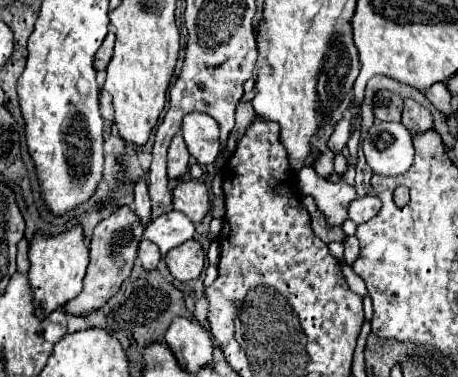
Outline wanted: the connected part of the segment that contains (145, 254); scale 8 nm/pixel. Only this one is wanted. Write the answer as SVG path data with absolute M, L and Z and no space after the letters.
M147 239L141 241L137 257L141 259L145 271L153 271L153 269L157 269L157 265L159 265L159 261L161 261L159 247L155 247L155 243L151 243L151 241L147 241Z

